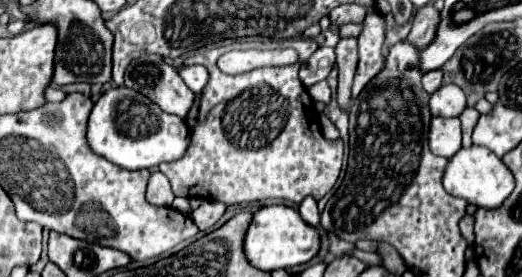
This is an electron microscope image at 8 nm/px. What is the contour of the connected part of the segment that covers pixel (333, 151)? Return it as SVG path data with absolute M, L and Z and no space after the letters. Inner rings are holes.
M270 39L262 43L234 43L226 47L206 46L196 51L196 54L188 56L184 63L204 65L210 73L210 81L202 91L200 115L198 123L192 127L192 141L188 153L176 163L172 161L158 167L170 179L176 197L188 197L188 191L190 193L200 191L224 205L254 203L264 199L284 199L298 205L306 195L322 199L334 187L342 167L342 149L344 149L342 139L330 141L322 135L314 101L308 95L302 81L298 79L300 65L306 63L316 49L318 43L314 39ZM286 47L292 47L298 53L298 63L284 67L254 69L242 75L226 75L216 65L216 59L232 49L286 49Z

